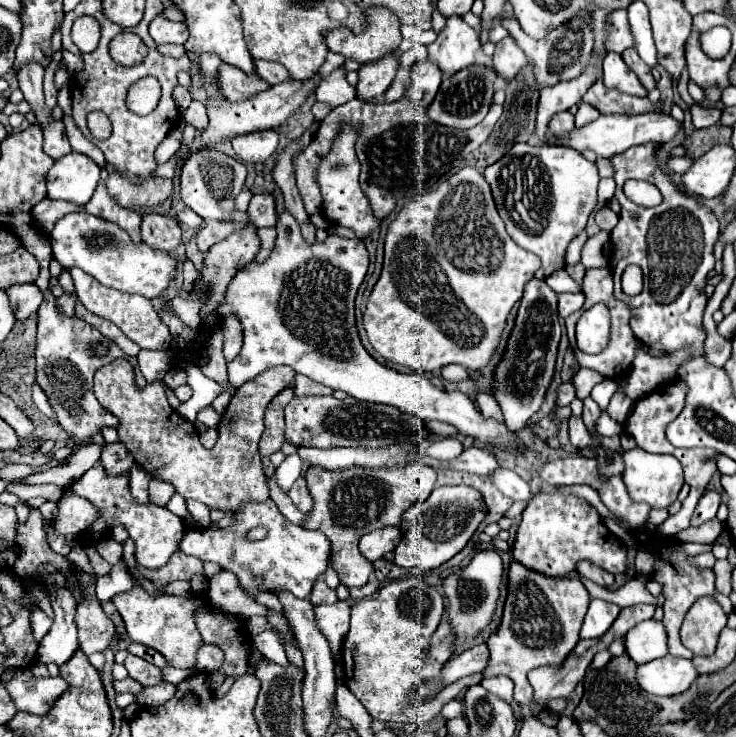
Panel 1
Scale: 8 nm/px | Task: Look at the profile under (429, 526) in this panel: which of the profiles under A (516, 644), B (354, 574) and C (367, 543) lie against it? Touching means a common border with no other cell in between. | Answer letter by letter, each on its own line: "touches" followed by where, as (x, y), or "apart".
A: apart
B: touches (416, 502)
C: touches (400, 537)

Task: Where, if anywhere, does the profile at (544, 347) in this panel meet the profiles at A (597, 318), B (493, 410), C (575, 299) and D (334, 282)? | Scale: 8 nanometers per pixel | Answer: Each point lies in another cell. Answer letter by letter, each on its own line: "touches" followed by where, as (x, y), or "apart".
A: apart
B: touches (498, 405)
C: touches (556, 306)
D: touches (508, 426)

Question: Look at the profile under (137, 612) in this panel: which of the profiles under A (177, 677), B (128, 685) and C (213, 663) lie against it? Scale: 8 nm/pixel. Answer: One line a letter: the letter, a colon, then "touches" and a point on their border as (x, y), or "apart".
A: touches (182, 667)
B: apart
C: touches (196, 652)

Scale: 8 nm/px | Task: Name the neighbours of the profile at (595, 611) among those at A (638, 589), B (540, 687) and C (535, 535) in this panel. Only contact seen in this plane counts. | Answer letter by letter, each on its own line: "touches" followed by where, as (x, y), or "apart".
A: touches (607, 601)
B: touches (590, 638)
C: apart

